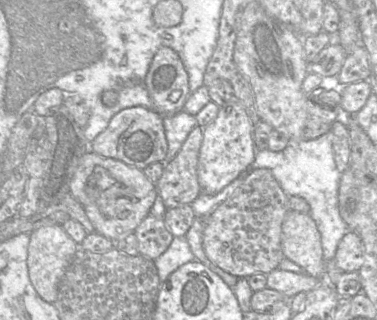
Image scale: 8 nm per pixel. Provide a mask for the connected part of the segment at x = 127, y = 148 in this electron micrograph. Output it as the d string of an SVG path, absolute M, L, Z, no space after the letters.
M142 106L125 108L115 114L108 127L90 143L90 150L141 170L154 162L164 162L168 152L164 117Z

